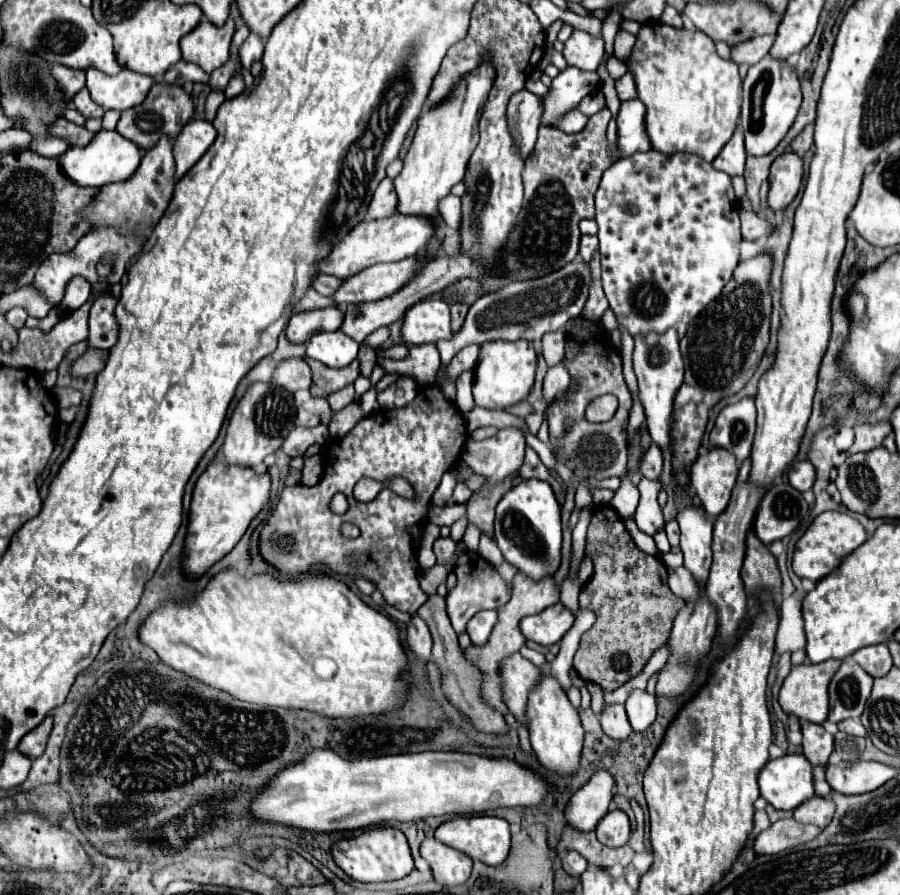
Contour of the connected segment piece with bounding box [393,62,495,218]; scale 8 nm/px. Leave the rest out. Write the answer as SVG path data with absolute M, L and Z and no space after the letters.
M491 62L479 64L479 68L467 72L467 76L461 76L461 80L457 80L453 90L447 98L441 100L441 104L429 108L419 116L411 146L403 158L403 170L393 180L399 196L399 214L439 218L437 202L449 194L451 186L463 180L467 160L477 146L479 118L493 86L493 76L495 68Z

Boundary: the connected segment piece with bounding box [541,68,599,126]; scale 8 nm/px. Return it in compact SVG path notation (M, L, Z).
M567 68L549 86L549 94L541 96L543 102L543 126L557 126L567 112L575 110L585 96L596 94L599 88L597 72L581 72L579 68Z

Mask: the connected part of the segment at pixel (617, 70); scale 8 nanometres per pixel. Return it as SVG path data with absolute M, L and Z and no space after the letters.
M611 56L611 58L607 60L607 70L609 70L609 74L611 74L613 80L619 80L619 78L627 72L627 66L625 66L621 60L617 60L615 56Z

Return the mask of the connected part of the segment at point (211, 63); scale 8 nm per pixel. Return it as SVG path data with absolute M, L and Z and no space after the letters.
M229 18L221 28L201 20L185 38L181 38L183 60L201 66L207 74L221 68L229 60L229 46L235 24Z

